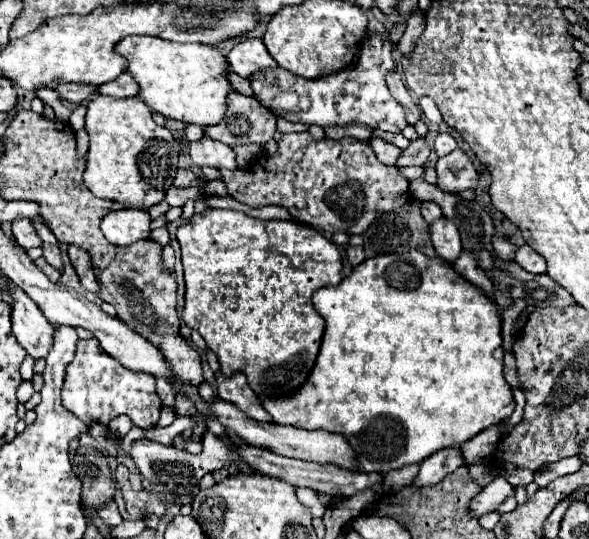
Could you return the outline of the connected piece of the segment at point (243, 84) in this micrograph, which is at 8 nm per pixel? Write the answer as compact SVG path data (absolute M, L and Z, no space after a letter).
M230 73L228 77L230 77L230 81L232 81L232 87L234 87L238 93L242 93L242 95L248 95L248 97L252 97L252 95L254 95L254 93L252 93L252 87L250 87L250 81L248 81L248 79L236 77L236 73Z

